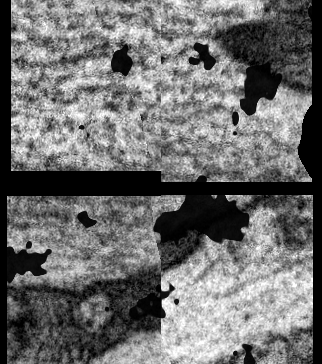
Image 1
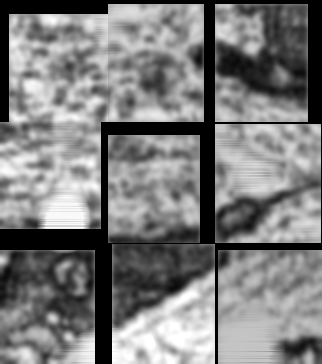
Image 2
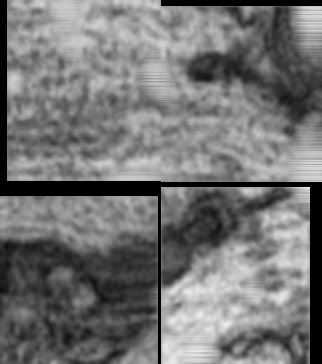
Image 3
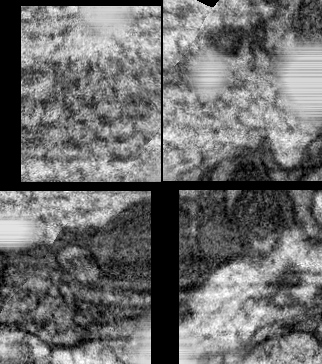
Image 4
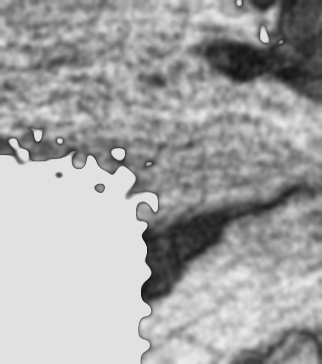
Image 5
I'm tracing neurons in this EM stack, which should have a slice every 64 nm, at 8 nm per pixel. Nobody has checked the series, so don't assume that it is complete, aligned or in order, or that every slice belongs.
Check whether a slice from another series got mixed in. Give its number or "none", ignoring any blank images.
none

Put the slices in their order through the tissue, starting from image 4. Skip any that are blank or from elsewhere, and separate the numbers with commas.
4, 3, 2, 5, 1

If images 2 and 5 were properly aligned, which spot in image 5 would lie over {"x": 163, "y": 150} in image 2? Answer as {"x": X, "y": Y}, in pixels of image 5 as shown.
{"x": 204, "y": 139}

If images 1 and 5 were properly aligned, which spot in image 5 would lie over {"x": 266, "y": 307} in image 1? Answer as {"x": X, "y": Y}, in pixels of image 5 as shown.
{"x": 300, "y": 304}

